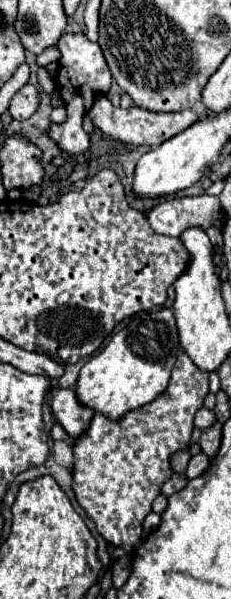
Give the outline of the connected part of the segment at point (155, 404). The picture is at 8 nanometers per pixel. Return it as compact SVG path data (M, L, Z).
M179 353L165 393L155 397L151 403L127 413L121 421L111 421L111 419L103 417L101 413L95 413L85 435L75 441L73 491L75 491L79 505L85 509L89 519L95 523L99 535L107 543L111 543L115 547L123 547L129 553L135 551L143 543L145 533L143 533L141 523L143 523L145 515L151 513L151 503L159 495L161 485L173 475L169 457L171 457L171 453L189 447L189 437L193 431L193 417L203 407L203 399L207 393L209 393L209 373L201 371L189 359L189 355Z

